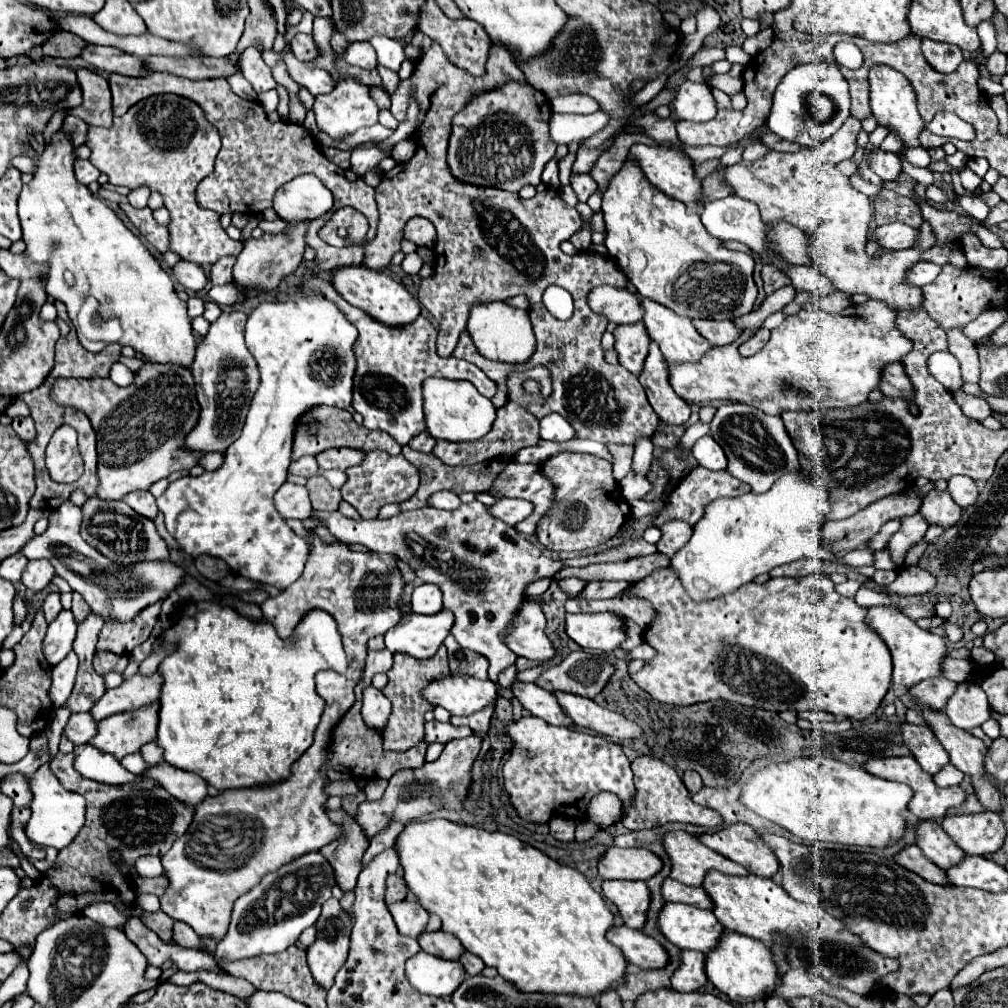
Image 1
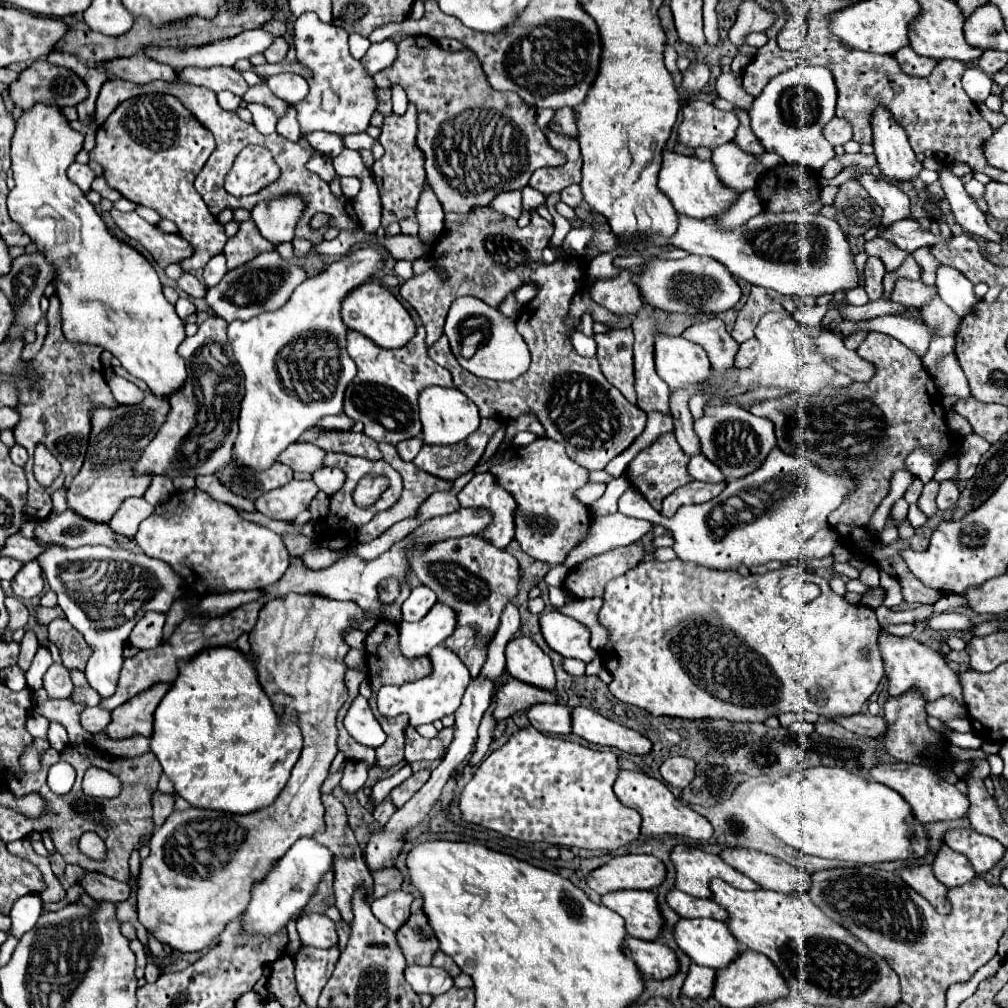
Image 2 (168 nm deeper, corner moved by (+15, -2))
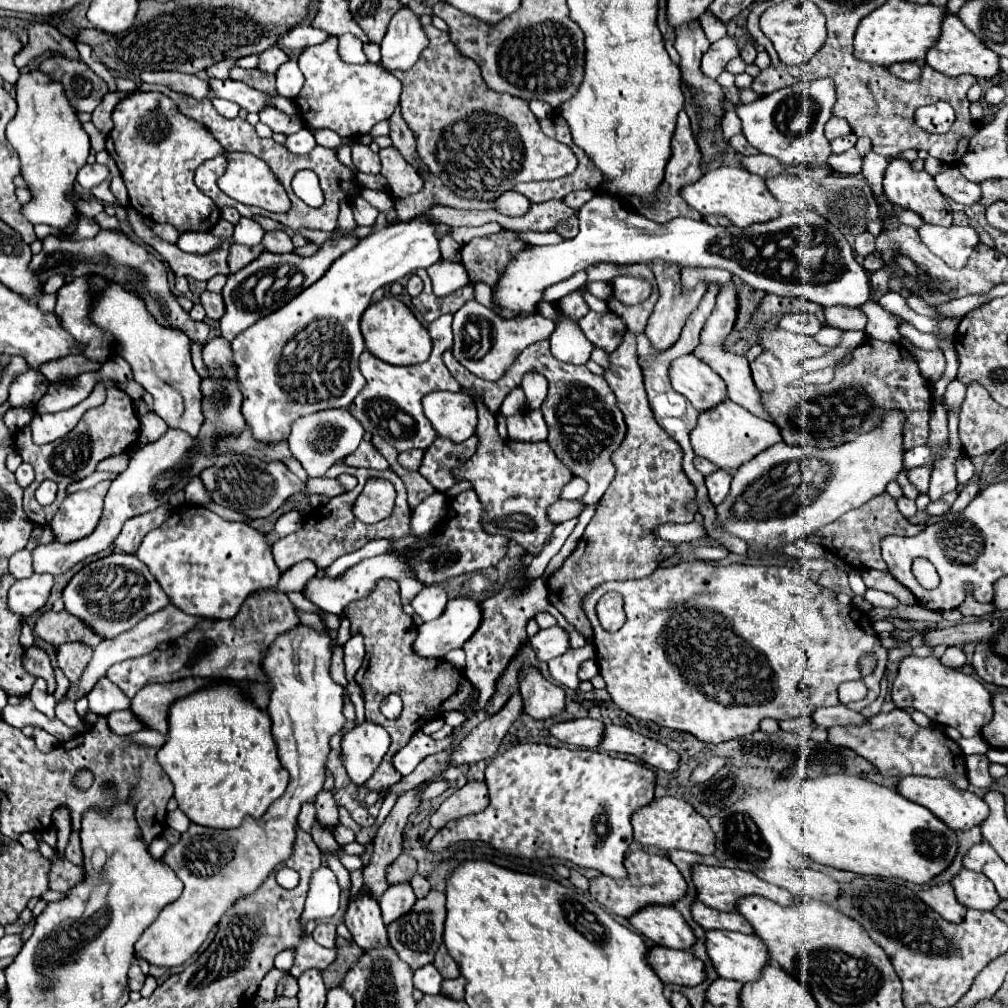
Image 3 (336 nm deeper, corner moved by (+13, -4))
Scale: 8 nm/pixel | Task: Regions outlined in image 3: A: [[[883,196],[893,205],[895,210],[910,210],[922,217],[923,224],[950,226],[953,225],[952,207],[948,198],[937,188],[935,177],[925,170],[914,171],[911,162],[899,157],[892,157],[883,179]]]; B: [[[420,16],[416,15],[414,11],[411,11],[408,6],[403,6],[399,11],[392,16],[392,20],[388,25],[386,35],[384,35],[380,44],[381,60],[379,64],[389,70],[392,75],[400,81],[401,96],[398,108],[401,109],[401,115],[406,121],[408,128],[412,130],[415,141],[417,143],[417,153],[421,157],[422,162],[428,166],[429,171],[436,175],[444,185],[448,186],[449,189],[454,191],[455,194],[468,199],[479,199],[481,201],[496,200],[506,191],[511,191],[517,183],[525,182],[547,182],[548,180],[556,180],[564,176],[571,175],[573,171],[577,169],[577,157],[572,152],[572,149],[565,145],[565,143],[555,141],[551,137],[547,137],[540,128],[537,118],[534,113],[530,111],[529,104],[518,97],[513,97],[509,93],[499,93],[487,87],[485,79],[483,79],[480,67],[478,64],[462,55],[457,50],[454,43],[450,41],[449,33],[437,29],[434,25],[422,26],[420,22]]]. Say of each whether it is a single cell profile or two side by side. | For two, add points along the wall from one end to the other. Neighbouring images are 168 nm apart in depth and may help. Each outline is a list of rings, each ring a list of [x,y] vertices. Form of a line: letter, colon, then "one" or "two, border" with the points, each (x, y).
A: one
B: two, border (424, 27), (428, 43), (417, 60), (405, 70), (390, 71)

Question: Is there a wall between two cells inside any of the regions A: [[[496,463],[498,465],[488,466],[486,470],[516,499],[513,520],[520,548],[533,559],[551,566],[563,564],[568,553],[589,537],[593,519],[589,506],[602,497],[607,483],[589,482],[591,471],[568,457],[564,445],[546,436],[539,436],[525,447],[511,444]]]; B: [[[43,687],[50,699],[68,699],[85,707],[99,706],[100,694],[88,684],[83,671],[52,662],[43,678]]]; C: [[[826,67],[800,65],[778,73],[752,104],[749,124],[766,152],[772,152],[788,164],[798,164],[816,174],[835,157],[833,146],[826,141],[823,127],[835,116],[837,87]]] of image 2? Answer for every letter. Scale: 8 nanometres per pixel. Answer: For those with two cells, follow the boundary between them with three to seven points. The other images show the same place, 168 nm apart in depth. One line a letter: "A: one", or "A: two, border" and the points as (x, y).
A: two, border (589, 482), (580, 486), (574, 493), (579, 500), (588, 506)
B: two, border (69, 668), (68, 674), (72, 689), (66, 697)
C: one

